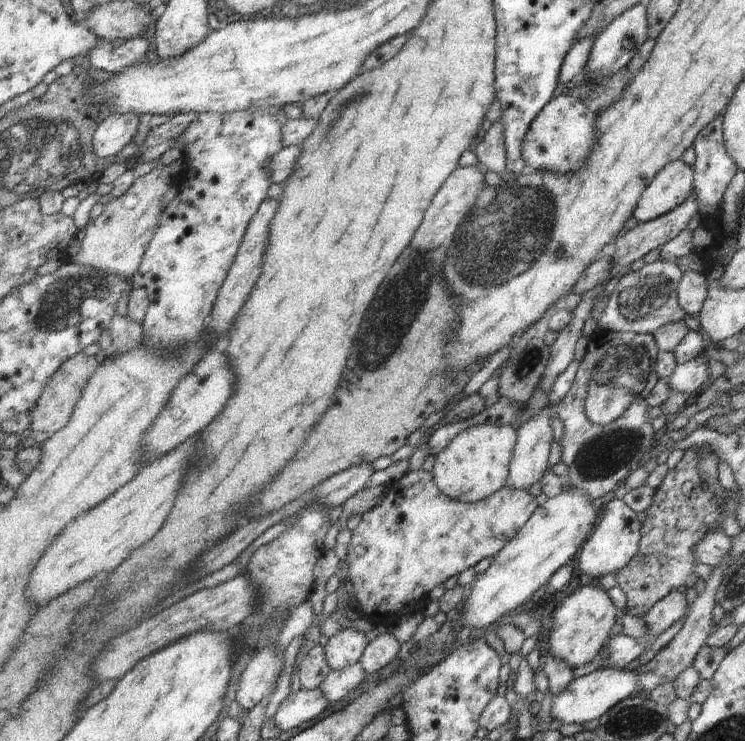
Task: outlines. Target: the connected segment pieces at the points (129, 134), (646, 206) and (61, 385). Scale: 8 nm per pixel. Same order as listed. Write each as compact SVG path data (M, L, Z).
M133 113L111 114L101 122L94 135L94 150L99 157L107 159L121 150L131 150L141 117Z
M681 158L661 168L641 192L633 219L645 223L670 212L692 192L693 170Z
M83 353L73 356L73 359L67 360L61 366L60 371L55 373L52 379L46 384L44 392L37 402L37 407L32 411L31 429L35 432L46 432L52 435L65 429L65 426L68 426L72 420L74 409L81 401L87 383L95 375L99 366L94 356L87 356L87 354Z

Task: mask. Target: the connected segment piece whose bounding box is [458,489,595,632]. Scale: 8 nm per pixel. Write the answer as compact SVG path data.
M576 489L564 491L547 500L533 514L529 523L511 540L491 566L475 577L471 593L462 604L458 620L467 631L481 631L499 618L523 607L539 588L545 587L567 562L575 558L579 544L595 522L595 508Z

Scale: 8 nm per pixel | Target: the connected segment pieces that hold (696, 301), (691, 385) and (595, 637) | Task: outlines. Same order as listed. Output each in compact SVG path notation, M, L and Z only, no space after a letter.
M683 272L676 285L676 302L683 313L697 317L706 298L708 283L704 272Z
M699 356L691 361L676 364L671 375L666 379L671 391L687 394L702 387L707 382L709 369L706 360L708 356Z
M581 586L564 598L555 610L555 622L550 632L549 650L556 658L562 659L571 669L589 665L590 661L601 652L609 628L615 623L618 609L611 604L607 594L595 586Z

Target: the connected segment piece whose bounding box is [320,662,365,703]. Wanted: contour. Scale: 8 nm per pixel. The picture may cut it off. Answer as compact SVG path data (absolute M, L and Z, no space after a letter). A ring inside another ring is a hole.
M359 662L345 669L332 671L321 684L320 690L325 699L332 703L347 698L347 695L351 694L363 680L365 680L365 670Z

